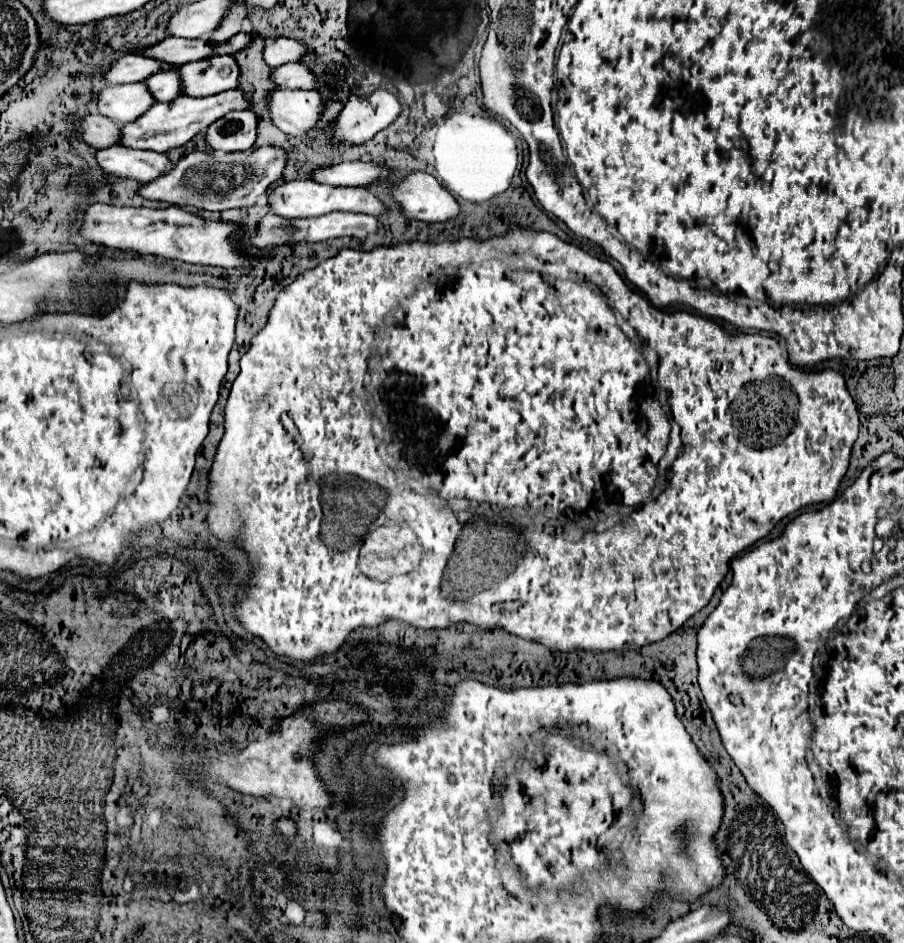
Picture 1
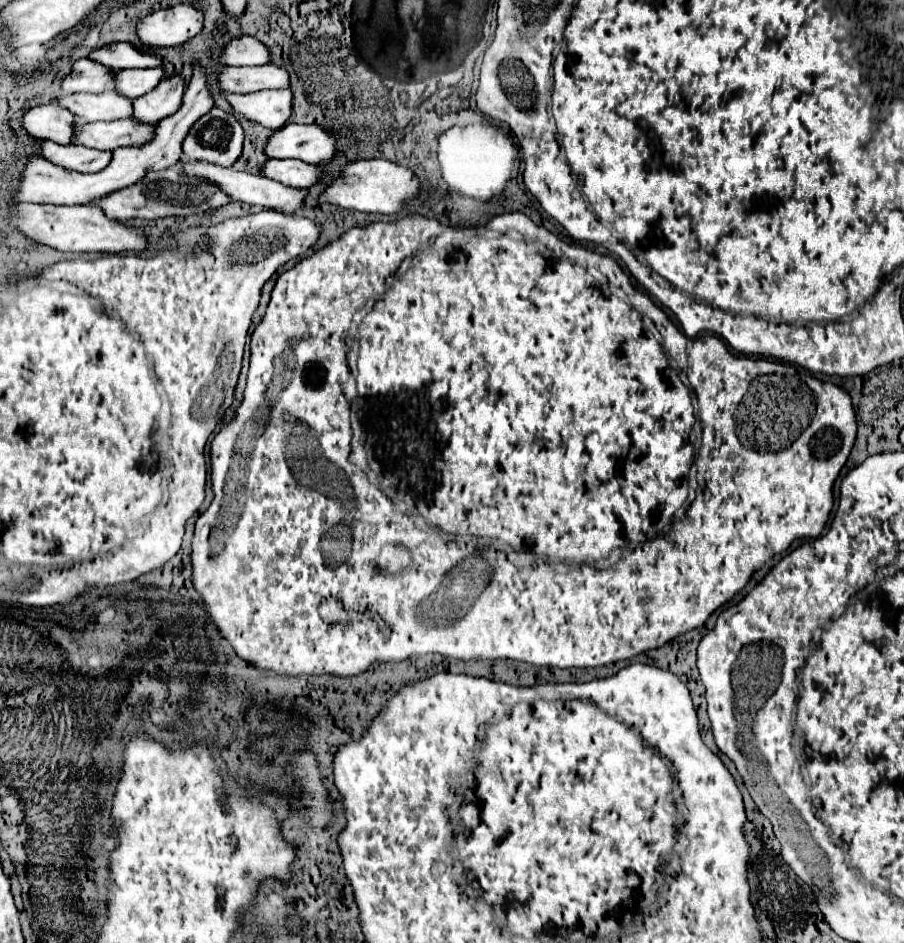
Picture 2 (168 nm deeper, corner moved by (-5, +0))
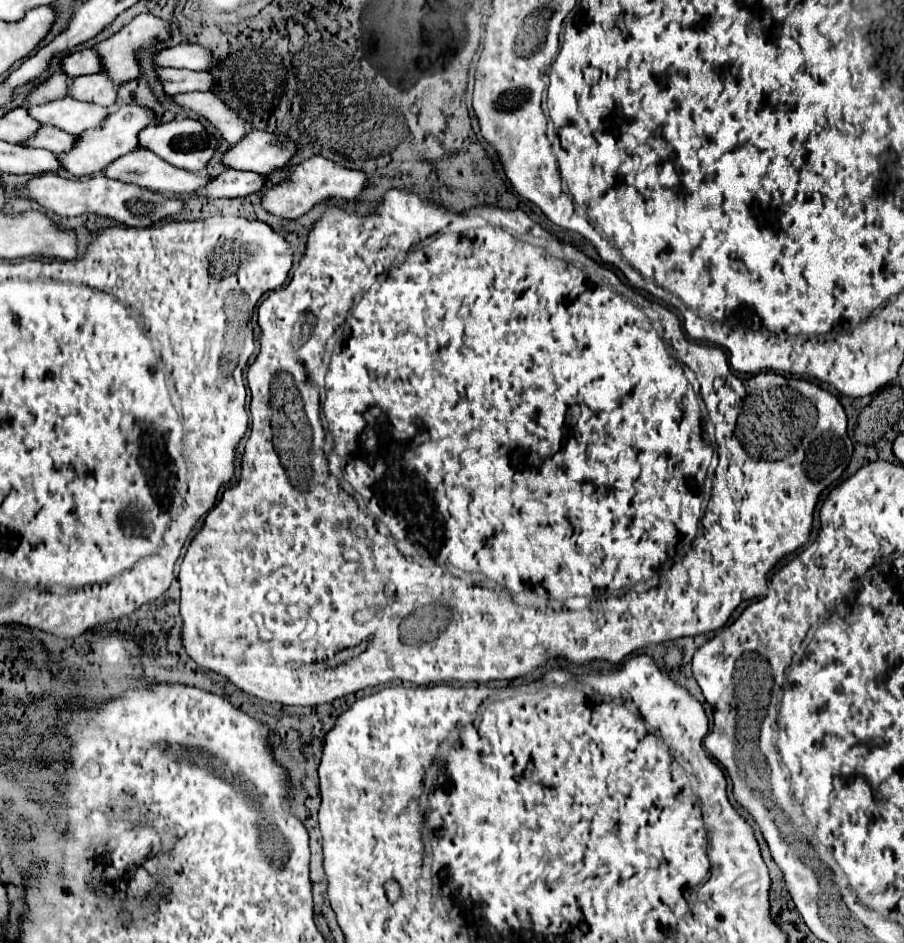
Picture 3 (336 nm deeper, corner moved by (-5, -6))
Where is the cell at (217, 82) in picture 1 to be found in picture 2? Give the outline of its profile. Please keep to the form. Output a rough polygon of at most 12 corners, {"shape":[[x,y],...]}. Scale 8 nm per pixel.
{"shape":[[183,79],[133,99],[133,119],[153,125],[181,107]]}

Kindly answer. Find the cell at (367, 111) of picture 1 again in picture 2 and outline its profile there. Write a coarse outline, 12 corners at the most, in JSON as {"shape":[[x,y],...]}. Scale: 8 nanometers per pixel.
{"shape":[[287,123],[265,145],[265,155],[329,161],[335,141],[315,125]]}

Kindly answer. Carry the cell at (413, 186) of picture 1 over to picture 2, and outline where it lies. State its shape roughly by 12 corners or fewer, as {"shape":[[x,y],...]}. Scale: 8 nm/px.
{"shape":[[353,161],[319,203],[395,215],[419,191],[407,167]]}

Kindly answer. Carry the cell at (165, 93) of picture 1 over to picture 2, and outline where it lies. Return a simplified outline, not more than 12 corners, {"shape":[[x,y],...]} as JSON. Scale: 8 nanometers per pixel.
{"shape":[[161,69],[111,71],[115,91],[135,99],[161,81]]}

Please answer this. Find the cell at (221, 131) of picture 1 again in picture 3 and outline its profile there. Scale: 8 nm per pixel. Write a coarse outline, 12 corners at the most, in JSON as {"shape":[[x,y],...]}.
{"shape":[[197,119],[149,125],[139,145],[167,163],[201,171],[217,137]]}

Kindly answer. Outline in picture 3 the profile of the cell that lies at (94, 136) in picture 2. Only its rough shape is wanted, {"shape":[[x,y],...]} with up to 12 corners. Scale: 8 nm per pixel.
{"shape":[[43,125],[27,147],[43,147],[53,153],[69,151],[77,135]]}

